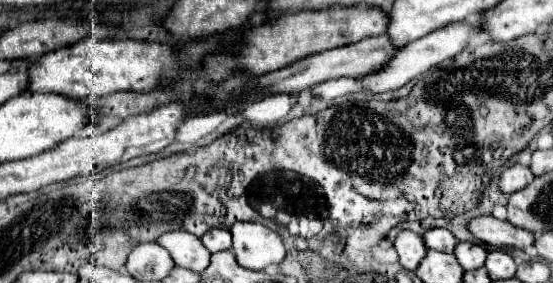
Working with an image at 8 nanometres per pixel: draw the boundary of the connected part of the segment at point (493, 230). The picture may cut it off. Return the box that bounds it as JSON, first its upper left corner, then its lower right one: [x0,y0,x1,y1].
[469,217,535,249]

